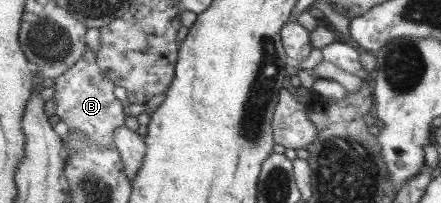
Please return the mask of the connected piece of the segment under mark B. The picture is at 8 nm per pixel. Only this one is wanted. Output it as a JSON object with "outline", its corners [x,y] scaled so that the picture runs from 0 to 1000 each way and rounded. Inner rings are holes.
{"outline":[[[197,232],[193,271],[150,355],[122,394],[122,542],[127,571],[154,616],[156,650],[188,650],[220,704],[224,729],[240,729],[259,704],[259,655],[283,611],[281,512],[259,473],[261,414],[220,320],[220,271]]]}

